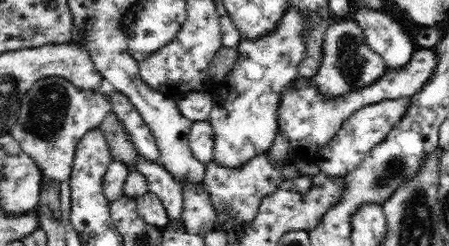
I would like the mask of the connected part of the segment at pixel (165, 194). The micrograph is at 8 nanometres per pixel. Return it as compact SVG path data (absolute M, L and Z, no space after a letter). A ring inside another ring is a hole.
M140 157L134 169L142 173L148 183L148 191L159 196L170 218L169 227L181 228L184 210L184 189L180 182L161 164L152 159Z

